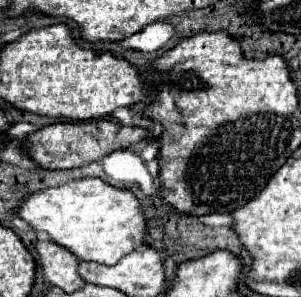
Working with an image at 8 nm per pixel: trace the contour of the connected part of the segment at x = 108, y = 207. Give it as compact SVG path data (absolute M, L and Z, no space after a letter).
M80 178L26 194L16 214L36 232L46 232L54 244L66 248L78 260L92 260L106 266L116 264L130 250L144 246L146 240L146 220L140 202L130 190L114 188L100 178Z

